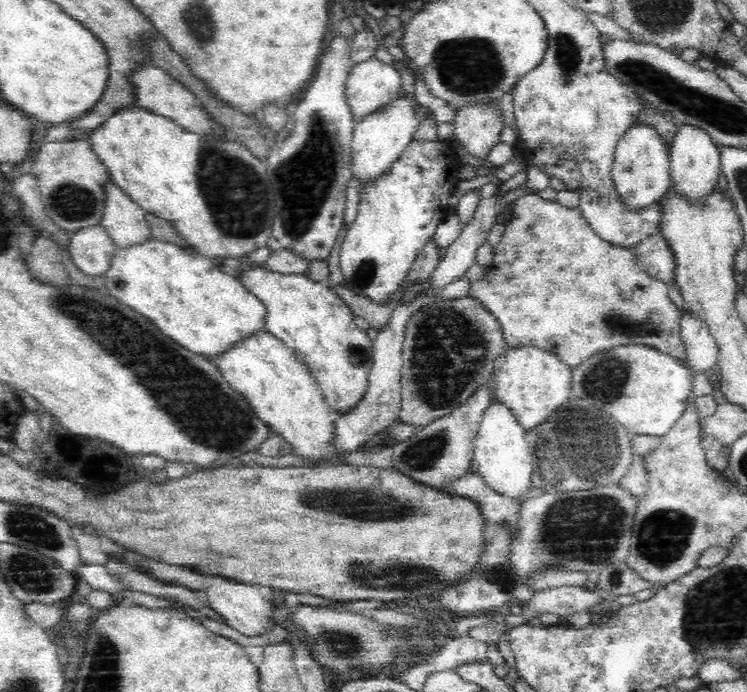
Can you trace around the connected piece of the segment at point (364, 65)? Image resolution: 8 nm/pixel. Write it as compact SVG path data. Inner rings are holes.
M374 56L351 65L345 91L354 120L395 101L400 89L401 78L394 65Z

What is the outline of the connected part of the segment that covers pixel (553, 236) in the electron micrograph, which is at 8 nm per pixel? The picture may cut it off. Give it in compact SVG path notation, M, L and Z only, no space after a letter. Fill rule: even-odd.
M528 192L522 195L518 200L515 200L511 208L513 210L511 212L511 221L505 226L505 233L502 235L501 241L494 248L493 261L485 267L486 274L483 274L480 280L472 282L472 288L469 293L469 296L477 298L480 304L498 319L504 333L504 338L510 348L538 346L540 349L552 351L552 353L558 355L572 369L581 365L591 356L620 345L651 346L688 364L685 346L680 336L681 315L684 311L676 307L676 304L669 298L669 285L651 277L640 268L633 248L624 248L604 240L583 217L579 207L564 207L556 199L544 200L539 193Z

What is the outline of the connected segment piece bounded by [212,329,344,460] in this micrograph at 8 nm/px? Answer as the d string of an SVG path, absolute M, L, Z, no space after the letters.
M266 329L261 330L251 337L239 340L223 353L217 354L212 363L220 369L230 386L246 397L246 401L254 413L270 427L271 432L282 435L282 438L292 445L293 454L310 460L320 460L328 458L328 456L338 456L339 458L339 454L344 453L339 452L333 445L335 422L340 414L327 405L323 392L316 379L310 374L306 363L300 360L296 356L296 351L286 346L280 338L272 335Z

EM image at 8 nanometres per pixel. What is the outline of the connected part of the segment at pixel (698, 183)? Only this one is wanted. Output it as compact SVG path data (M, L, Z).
M682 124L669 146L671 153L670 176L673 189L689 200L704 200L718 186L721 169L721 151L712 137L702 128Z

